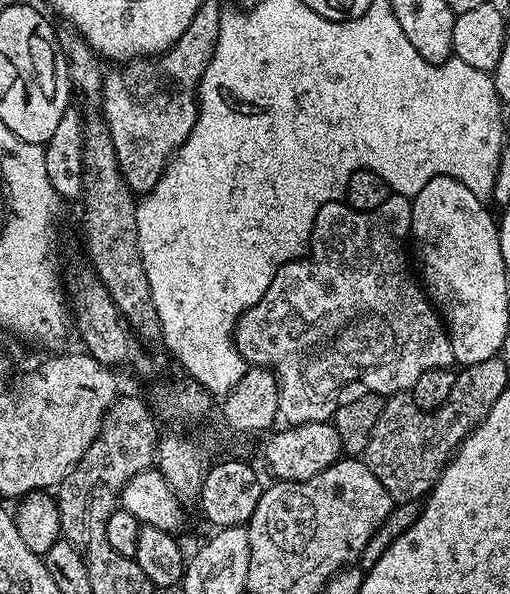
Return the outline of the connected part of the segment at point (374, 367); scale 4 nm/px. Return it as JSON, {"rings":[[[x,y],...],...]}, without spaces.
{"rings":[[[390,193],[383,204],[374,210],[355,210],[352,206],[341,200],[334,200],[323,204],[313,221],[313,233],[311,241],[307,247],[307,253],[298,258],[295,262],[288,262],[286,266],[280,266],[259,304],[247,308],[233,329],[233,344],[246,363],[253,368],[264,368],[277,375],[277,412],[284,420],[286,425],[302,426],[305,423],[321,423],[332,419],[329,404],[333,396],[333,383],[339,377],[347,374],[357,376],[361,371],[364,373],[364,380],[372,382],[378,387],[378,392],[387,390],[390,395],[412,391],[415,380],[423,376],[431,368],[449,368],[454,365],[451,344],[449,343],[448,333],[439,317],[438,311],[432,302],[429,301],[424,289],[419,285],[418,279],[409,271],[409,262],[405,259],[405,246],[407,250],[407,239],[410,237],[411,212],[413,203],[408,197],[397,193]]]}

